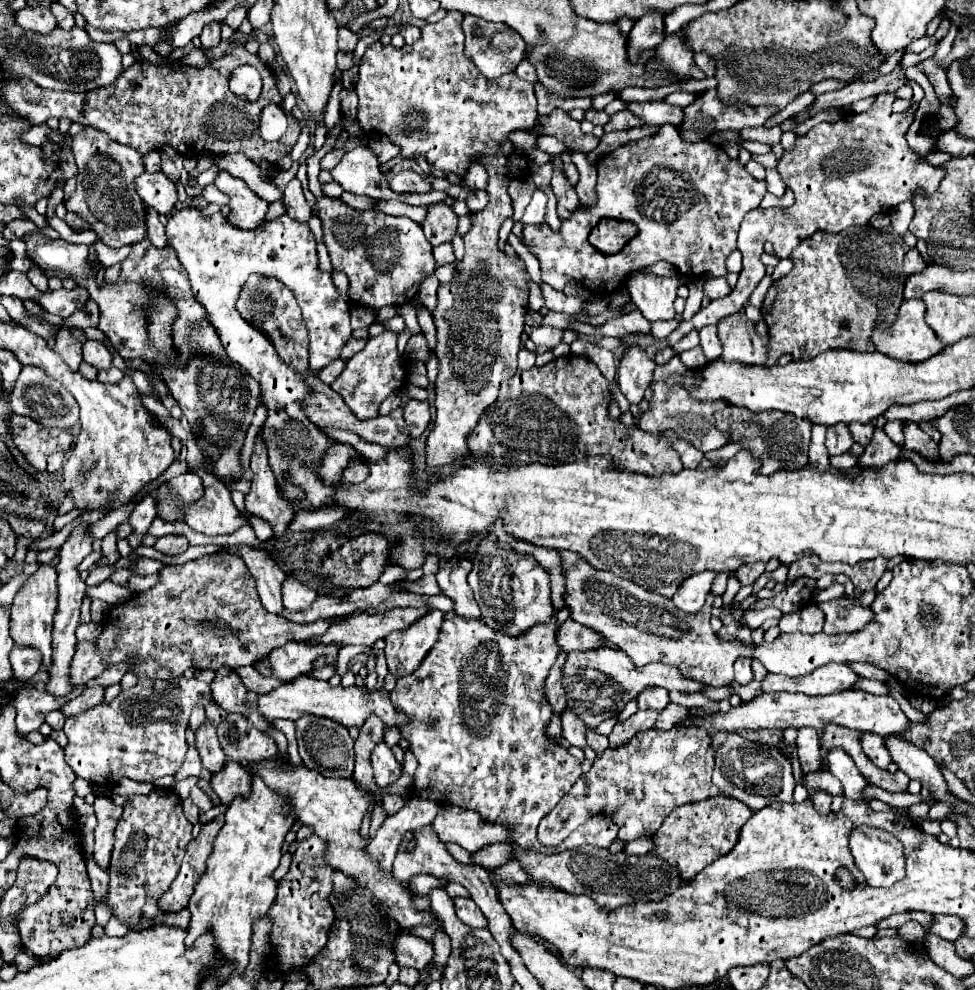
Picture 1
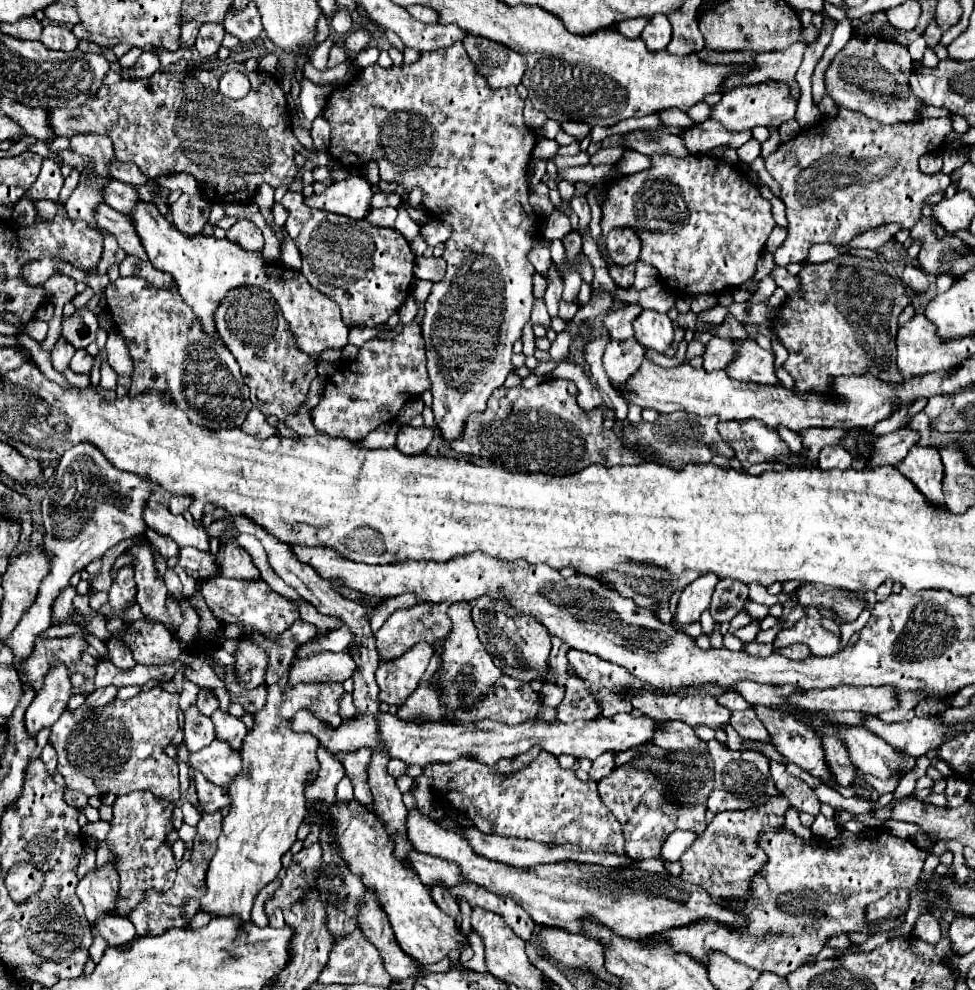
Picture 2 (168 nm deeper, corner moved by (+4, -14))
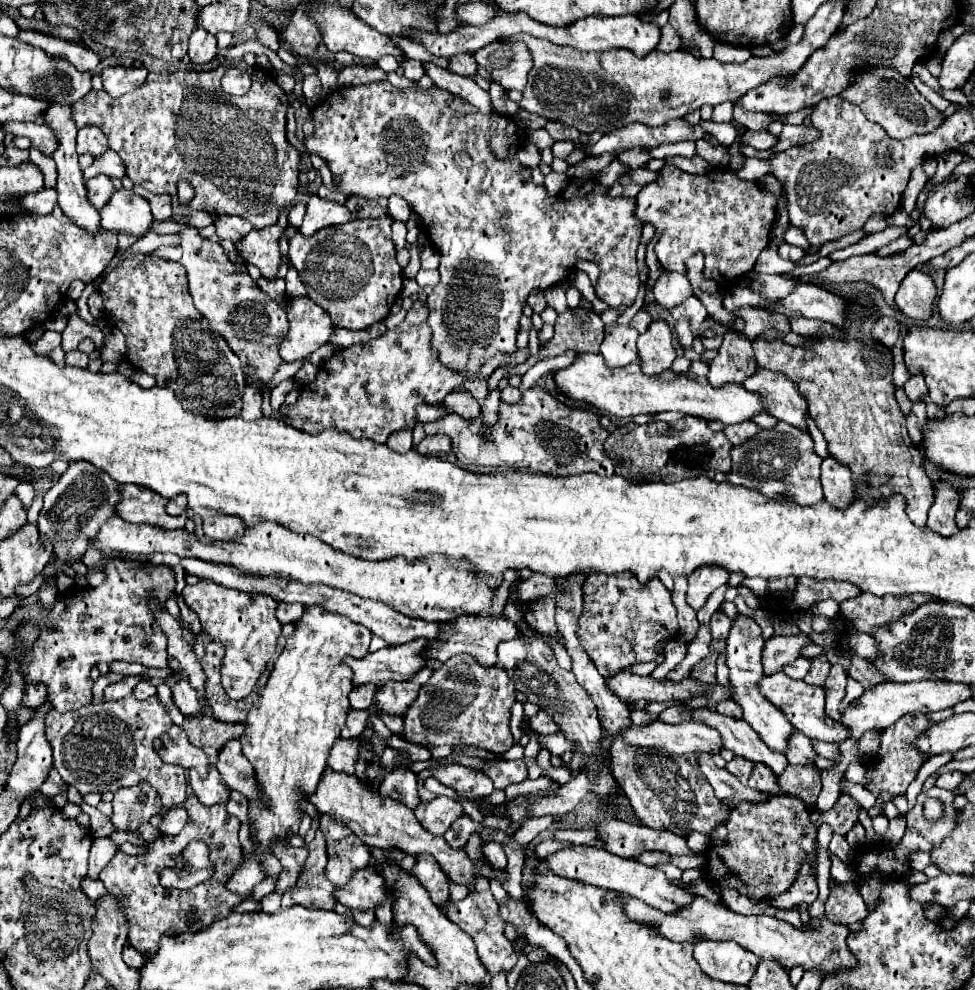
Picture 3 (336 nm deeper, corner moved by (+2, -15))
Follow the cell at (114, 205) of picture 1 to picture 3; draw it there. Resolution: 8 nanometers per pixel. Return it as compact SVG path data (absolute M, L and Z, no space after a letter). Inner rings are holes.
M87 125L83 129L79 129L77 133L77 151L79 153L91 153L91 155L103 155L107 151L107 141L105 135L99 127L95 125Z

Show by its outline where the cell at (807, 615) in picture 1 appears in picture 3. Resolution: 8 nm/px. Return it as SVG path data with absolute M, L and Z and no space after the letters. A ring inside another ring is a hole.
M799 657L799 659L795 659L791 665L785 665L783 671L785 671L789 677L793 677L793 679L803 679L803 677L807 675L807 671L809 671L809 665L811 665L809 659Z

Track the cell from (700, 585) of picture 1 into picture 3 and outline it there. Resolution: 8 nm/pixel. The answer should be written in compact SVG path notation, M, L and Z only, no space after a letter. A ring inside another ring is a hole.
M697 567L697 571L693 571L689 577L689 589L687 589L687 603L699 611L707 597L721 585L727 585L729 581L729 571L725 571L723 567Z

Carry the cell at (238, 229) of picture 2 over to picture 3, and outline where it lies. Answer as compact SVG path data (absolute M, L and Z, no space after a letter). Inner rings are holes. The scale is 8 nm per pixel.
M285 210L279 211L278 222L273 227L267 227L267 229L259 229L259 231L249 231L239 243L237 243L237 249L243 253L243 257L253 263L259 271L261 271L261 277L265 279L277 279L277 269L281 265L281 251L279 251L279 239L283 235L287 227L287 212Z

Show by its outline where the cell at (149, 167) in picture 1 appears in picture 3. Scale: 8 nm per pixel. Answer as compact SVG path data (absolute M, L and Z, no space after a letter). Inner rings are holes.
M107 149L103 155L99 155L99 157L95 159L95 163L93 163L91 167L87 167L85 177L91 179L91 177L95 177L95 175L99 175L99 173L121 179L121 177L125 175L125 165L121 163L121 157L119 157L115 151L109 151L109 149Z

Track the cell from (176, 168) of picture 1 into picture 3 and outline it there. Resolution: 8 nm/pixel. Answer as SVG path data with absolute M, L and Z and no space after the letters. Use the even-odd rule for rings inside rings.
M181 225L181 263L187 269L189 293L193 297L195 307L221 331L223 339L233 347L233 353L241 359L243 371L257 371L257 377L267 383L277 367L283 363L279 357L279 343L289 329L285 311L277 305L277 301L269 299L257 283L249 277L247 269L237 267L223 247L215 241L201 239L197 229Z

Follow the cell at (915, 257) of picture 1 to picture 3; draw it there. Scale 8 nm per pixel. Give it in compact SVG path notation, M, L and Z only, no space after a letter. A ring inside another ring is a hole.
M913 269L899 285L895 303L907 317L915 321L927 321L933 315L935 297L937 297L937 289L933 279L927 273Z

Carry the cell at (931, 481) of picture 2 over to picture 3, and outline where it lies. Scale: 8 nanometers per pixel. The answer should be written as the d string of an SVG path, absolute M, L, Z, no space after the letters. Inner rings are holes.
M939 481L935 485L935 501L929 509L929 521L927 527L941 537L951 537L959 529L955 525L955 513L959 509L959 495L953 491L945 481Z

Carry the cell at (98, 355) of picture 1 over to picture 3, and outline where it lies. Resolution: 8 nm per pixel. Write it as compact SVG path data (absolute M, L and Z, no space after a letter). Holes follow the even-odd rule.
M69 351L69 353L65 353L65 363L85 369L87 363L89 363L89 357L85 353L81 353L81 351Z

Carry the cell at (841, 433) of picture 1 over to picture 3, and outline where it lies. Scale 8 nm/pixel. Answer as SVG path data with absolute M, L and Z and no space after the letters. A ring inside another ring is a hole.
M827 457L821 465L821 485L825 501L835 509L845 509L855 499L855 483L851 481L849 469L841 467L833 457Z

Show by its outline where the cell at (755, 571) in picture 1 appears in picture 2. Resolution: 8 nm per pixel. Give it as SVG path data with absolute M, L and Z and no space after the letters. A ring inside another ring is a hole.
M721 580L715 588L709 612L717 622L731 620L737 612L743 610L747 598L749 598L749 586L745 582Z

